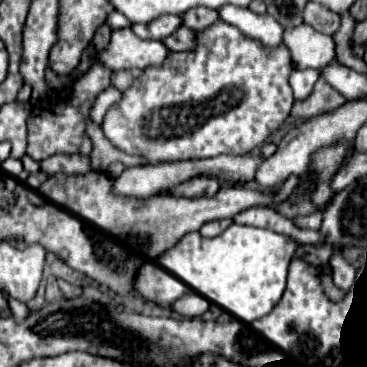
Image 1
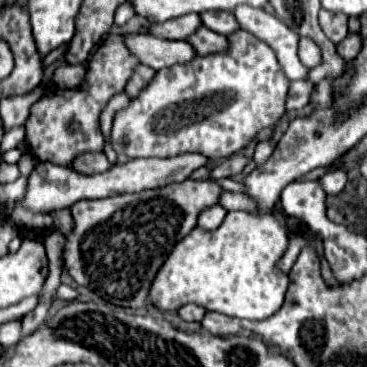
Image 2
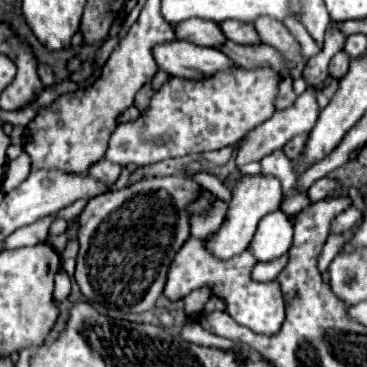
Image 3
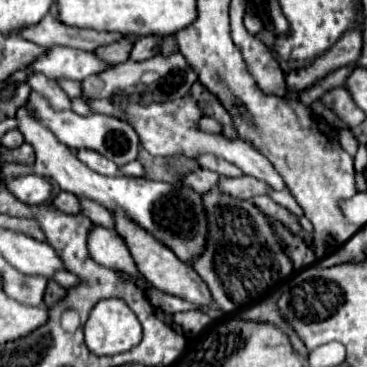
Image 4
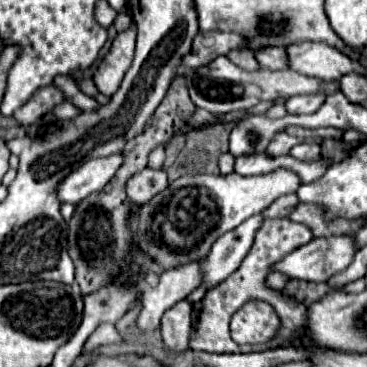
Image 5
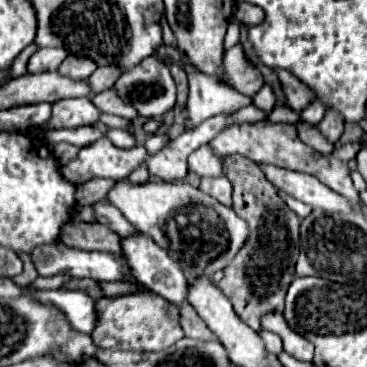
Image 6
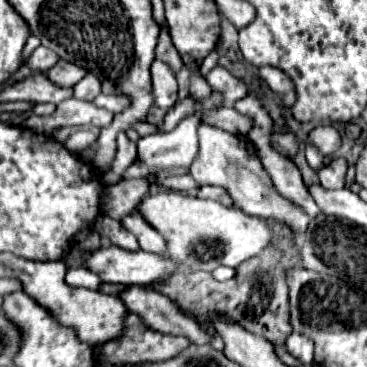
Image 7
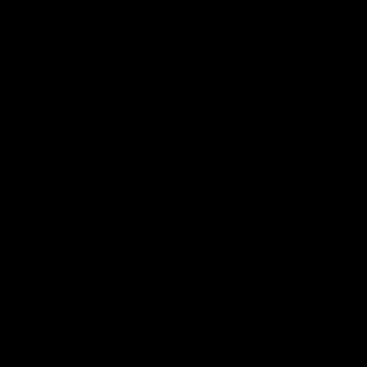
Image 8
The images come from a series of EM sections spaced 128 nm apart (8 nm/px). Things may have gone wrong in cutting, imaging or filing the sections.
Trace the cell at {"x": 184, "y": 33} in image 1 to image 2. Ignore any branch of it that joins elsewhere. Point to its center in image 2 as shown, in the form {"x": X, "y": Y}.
{"x": 206, "y": 42}

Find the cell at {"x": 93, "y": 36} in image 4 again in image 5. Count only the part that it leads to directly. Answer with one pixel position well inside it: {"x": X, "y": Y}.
{"x": 208, "y": 46}

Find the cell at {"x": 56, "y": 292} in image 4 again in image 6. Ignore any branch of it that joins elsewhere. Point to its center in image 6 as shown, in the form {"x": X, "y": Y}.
{"x": 86, "y": 285}

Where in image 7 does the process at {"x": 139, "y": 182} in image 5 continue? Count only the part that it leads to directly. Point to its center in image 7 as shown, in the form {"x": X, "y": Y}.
{"x": 219, "y": 195}

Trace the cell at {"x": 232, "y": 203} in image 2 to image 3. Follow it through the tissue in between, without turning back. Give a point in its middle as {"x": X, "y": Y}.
{"x": 214, "y": 186}

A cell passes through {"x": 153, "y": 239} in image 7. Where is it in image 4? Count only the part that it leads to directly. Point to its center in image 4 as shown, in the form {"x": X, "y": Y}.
{"x": 67, "y": 203}

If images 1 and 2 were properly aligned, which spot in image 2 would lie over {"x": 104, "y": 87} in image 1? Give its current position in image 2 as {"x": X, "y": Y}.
{"x": 108, "y": 81}

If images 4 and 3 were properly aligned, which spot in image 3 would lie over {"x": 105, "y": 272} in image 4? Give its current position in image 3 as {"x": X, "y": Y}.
{"x": 267, "y": 265}

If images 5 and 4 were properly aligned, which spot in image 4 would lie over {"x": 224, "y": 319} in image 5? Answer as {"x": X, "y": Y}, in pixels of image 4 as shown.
{"x": 151, "y": 330}

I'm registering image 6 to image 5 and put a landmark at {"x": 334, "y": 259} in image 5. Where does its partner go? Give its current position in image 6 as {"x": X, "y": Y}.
{"x": 32, "y": 259}

